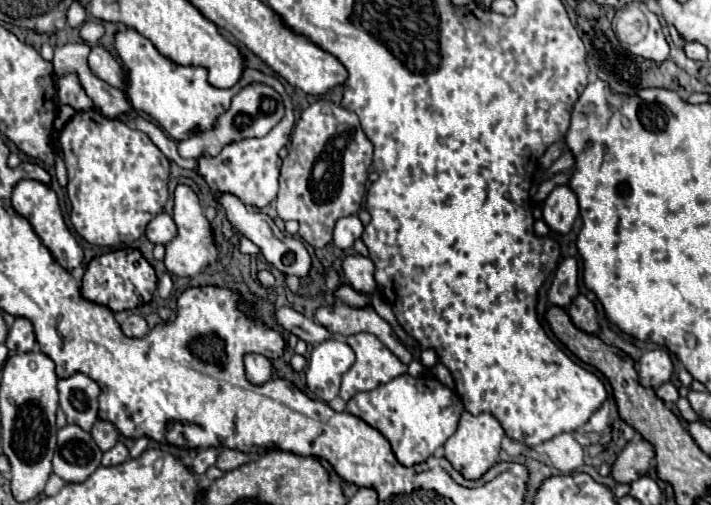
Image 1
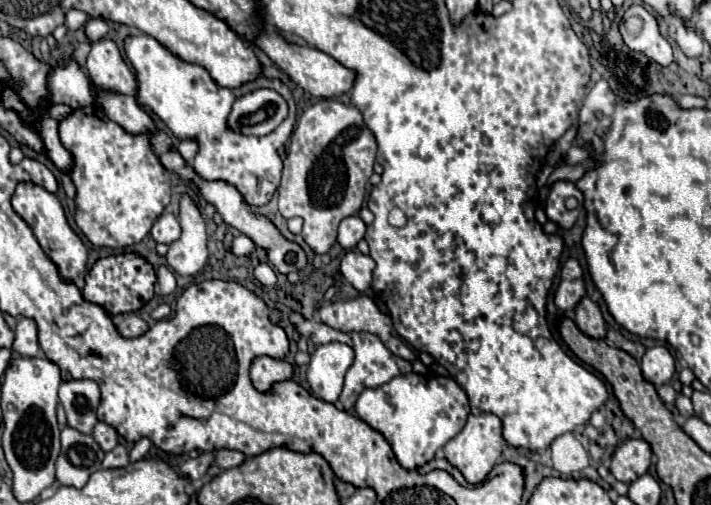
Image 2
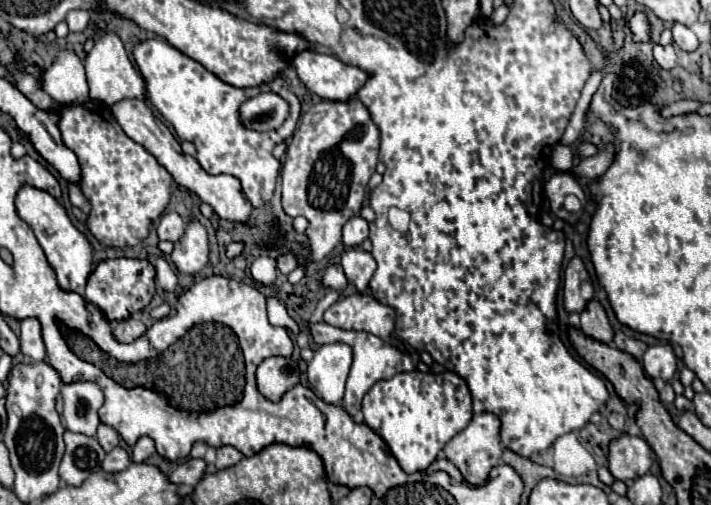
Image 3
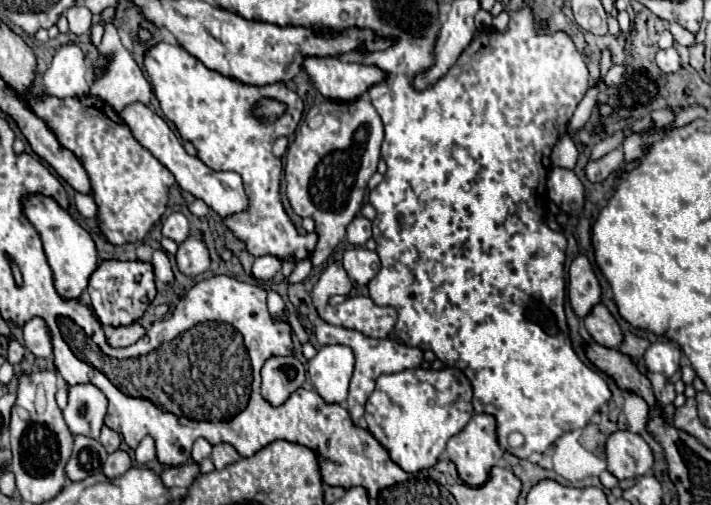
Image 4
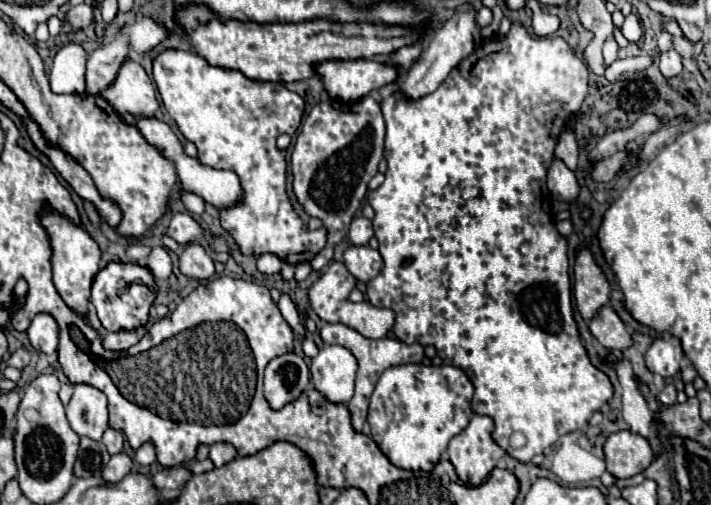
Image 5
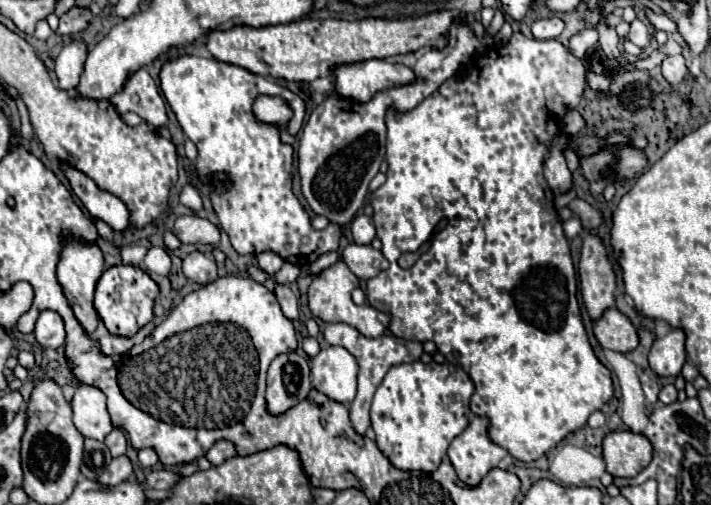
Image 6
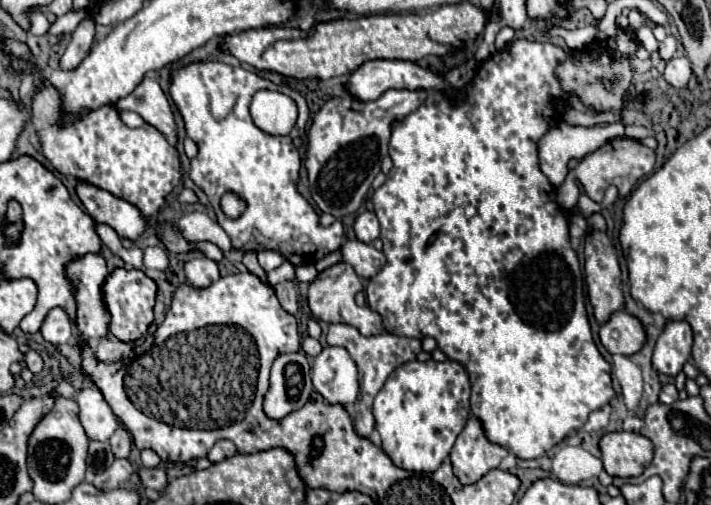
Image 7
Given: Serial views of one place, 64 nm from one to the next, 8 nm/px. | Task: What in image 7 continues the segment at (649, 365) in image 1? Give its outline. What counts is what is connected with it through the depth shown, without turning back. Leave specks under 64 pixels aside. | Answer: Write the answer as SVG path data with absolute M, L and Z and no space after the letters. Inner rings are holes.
M670 320L656 342L652 366L662 374L676 376L692 354L692 338L694 334L688 322Z

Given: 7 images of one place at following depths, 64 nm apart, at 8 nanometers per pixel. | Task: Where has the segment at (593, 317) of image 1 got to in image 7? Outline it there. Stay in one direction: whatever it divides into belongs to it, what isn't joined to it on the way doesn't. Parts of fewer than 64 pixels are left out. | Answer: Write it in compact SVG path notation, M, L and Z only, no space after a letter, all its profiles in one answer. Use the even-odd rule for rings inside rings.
M620 310L600 328L600 342L610 354L632 356L646 344L646 330L636 316Z

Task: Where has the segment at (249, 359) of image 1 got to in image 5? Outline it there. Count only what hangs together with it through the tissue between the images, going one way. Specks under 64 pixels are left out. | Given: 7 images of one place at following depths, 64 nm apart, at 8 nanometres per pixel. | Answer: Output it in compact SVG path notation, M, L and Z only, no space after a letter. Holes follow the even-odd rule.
M294 352L276 356L264 372L264 398L272 410L280 410L292 400L298 400L308 386L308 366Z

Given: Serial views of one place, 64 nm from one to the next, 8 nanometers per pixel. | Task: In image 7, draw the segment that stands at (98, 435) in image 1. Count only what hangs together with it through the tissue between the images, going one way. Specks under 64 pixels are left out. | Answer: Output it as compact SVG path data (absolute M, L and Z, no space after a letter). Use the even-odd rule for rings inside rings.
M118 426L116 432L110 438L110 446L116 458L128 458L130 456L130 448L132 448L132 438L126 432L124 426Z

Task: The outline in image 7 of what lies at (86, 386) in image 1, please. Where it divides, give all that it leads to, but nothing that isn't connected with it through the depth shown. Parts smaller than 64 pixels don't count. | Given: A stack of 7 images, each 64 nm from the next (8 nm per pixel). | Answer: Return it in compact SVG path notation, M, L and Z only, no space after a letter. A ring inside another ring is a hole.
M82 388L76 394L76 402L80 406L80 422L86 430L86 436L90 440L108 442L120 424L102 392L98 388Z

